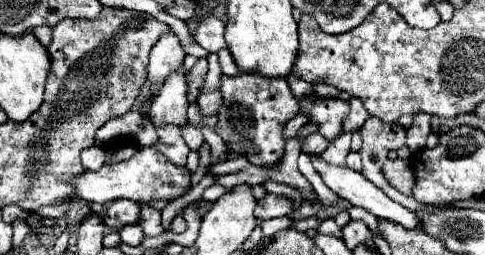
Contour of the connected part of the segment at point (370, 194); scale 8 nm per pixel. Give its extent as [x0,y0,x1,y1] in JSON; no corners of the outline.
[310,155,424,231]

